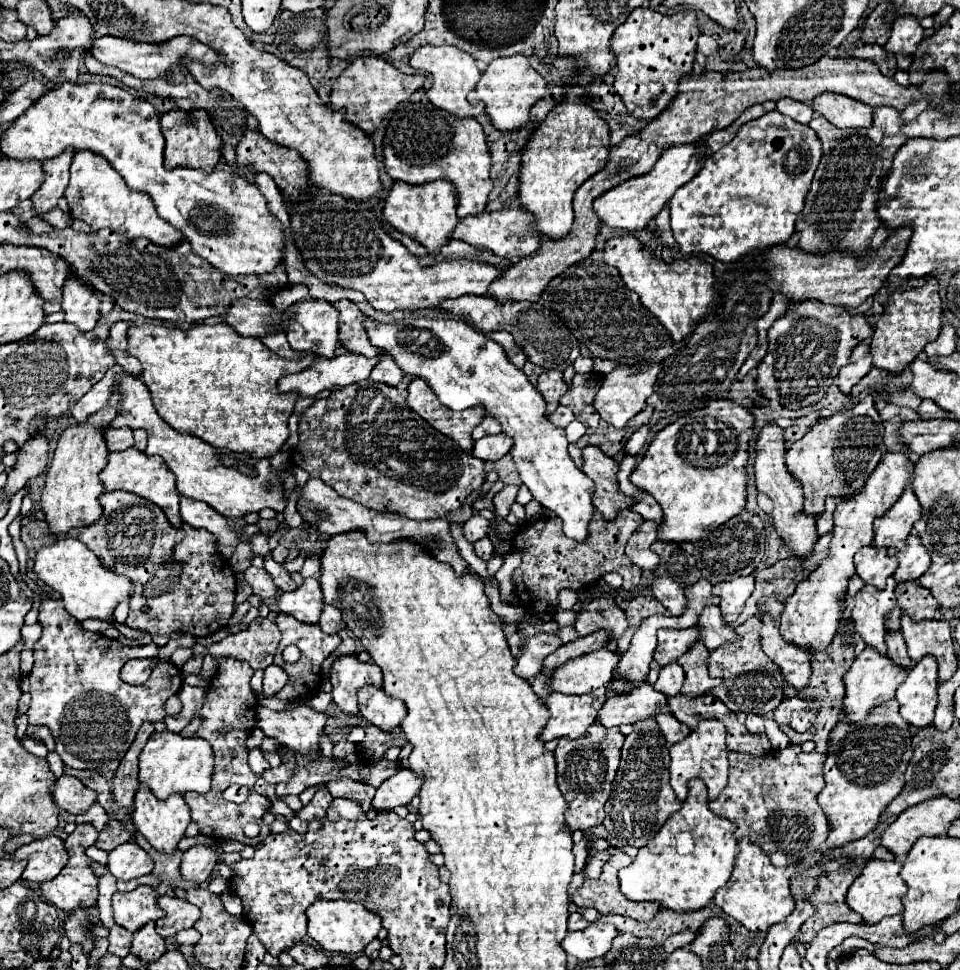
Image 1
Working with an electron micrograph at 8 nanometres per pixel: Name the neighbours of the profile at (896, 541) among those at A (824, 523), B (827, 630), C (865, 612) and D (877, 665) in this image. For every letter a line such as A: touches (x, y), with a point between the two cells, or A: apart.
A: apart
B: touches (882, 514)
C: apart
D: apart

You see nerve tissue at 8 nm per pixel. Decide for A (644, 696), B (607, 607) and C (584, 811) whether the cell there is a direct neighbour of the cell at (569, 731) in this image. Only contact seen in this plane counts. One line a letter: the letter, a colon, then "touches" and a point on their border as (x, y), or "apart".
A: touches (600, 708)
B: apart
C: touches (580, 734)

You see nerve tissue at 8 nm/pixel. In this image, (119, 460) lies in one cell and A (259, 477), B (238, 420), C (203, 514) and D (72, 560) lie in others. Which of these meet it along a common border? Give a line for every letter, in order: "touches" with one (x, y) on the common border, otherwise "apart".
A: touches (167, 468)
B: apart
C: touches (179, 511)
D: apart

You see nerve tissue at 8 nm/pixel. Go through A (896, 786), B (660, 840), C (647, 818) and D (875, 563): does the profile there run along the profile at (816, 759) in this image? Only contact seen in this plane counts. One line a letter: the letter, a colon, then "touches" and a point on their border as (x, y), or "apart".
A: touches (823, 812)
B: touches (723, 818)
C: apart
D: apart

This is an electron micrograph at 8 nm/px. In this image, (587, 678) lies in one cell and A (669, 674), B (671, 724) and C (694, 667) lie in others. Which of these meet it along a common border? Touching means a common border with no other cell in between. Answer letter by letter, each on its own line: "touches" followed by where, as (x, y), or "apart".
A: apart
B: apart
C: apart

